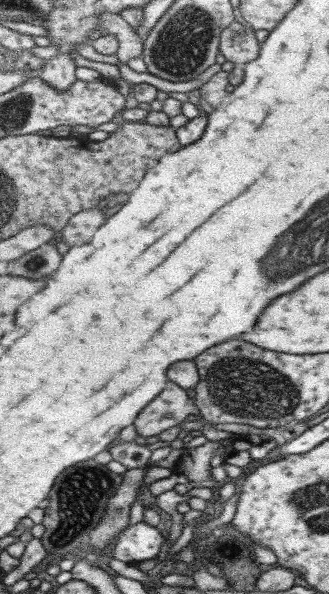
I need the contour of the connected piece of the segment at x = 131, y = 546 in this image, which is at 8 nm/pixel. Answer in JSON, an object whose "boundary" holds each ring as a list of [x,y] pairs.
{"boundary":[[[143,521],[125,528],[116,539],[113,558],[128,564],[138,564],[157,558],[165,537],[158,529],[150,528]]]}

